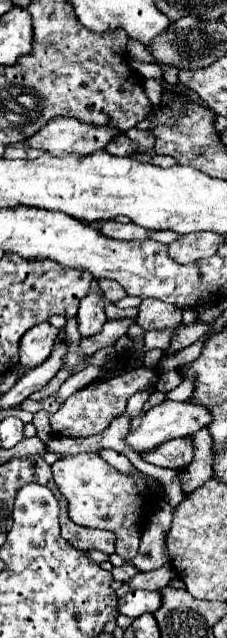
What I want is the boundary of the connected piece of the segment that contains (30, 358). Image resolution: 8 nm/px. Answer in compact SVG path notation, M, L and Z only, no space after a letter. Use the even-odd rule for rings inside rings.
M42 322L30 328L20 340L20 364L24 368L34 368L42 364L52 352L54 346L54 326Z

